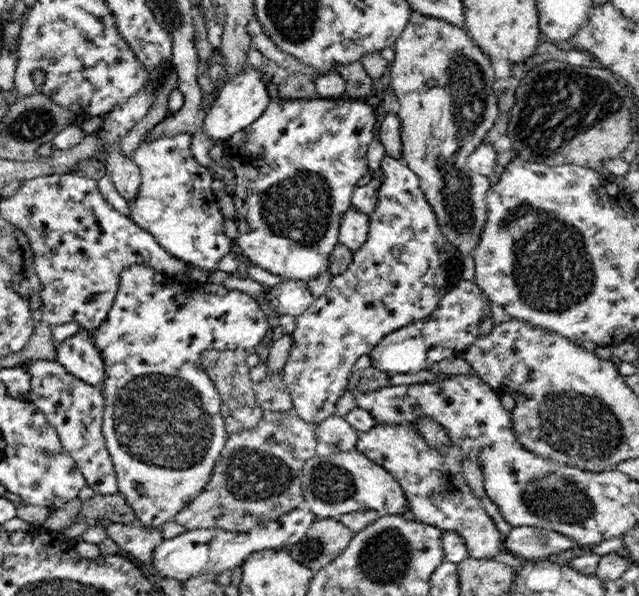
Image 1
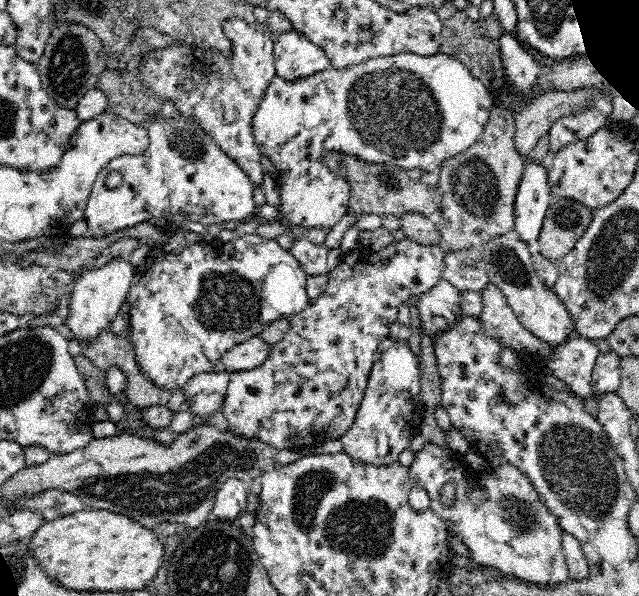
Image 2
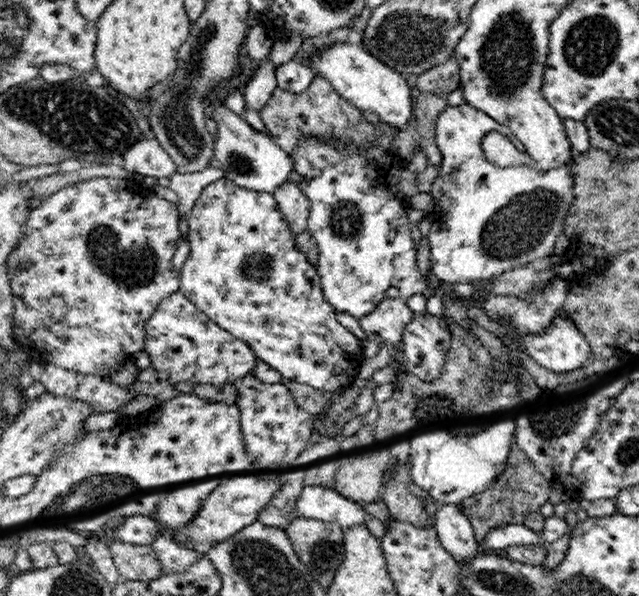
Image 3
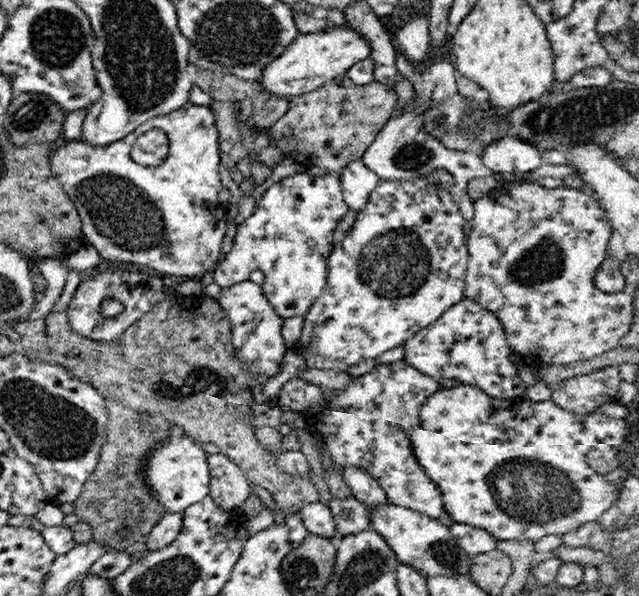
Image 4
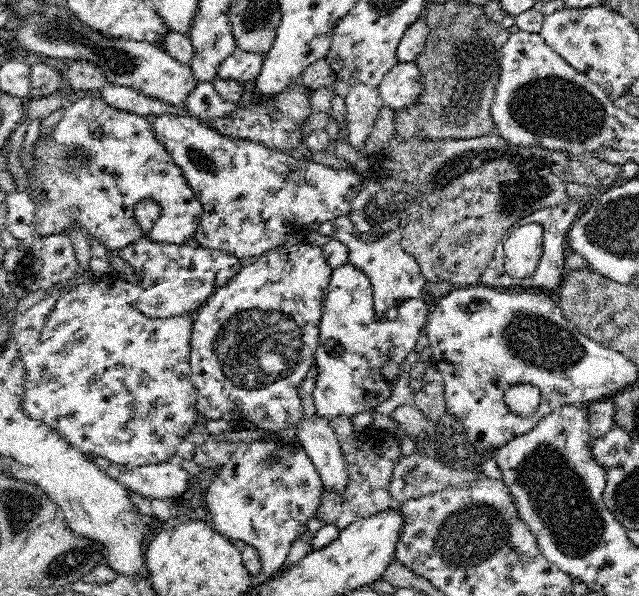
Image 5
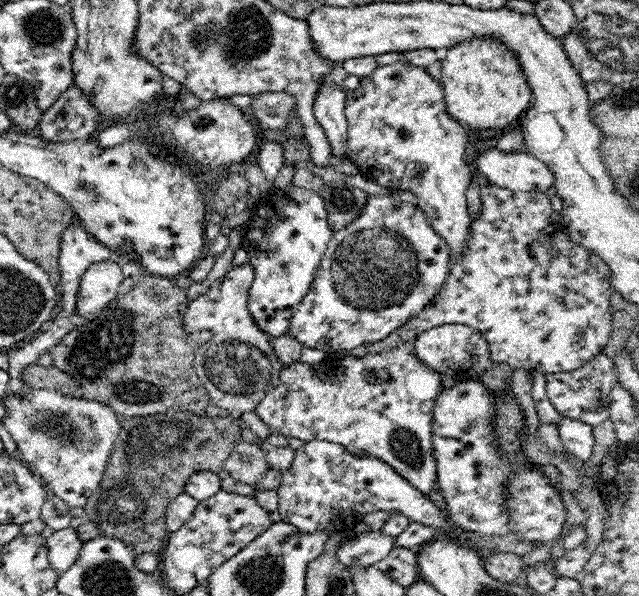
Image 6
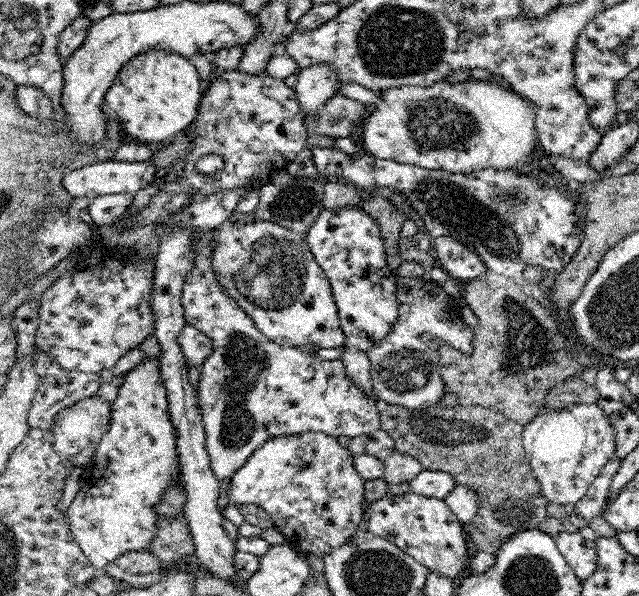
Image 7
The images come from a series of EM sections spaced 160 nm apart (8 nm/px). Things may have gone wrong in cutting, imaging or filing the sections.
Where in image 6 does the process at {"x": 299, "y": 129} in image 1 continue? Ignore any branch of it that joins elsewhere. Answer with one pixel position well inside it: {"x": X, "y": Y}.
{"x": 288, "y": 230}

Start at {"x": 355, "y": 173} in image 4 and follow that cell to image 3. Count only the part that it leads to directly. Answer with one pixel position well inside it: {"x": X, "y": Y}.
{"x": 293, "y": 203}

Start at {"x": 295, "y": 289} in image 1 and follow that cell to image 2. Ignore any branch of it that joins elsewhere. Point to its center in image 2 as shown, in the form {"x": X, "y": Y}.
{"x": 312, "y": 257}

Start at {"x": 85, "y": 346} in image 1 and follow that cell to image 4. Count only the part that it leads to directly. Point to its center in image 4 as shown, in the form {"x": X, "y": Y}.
{"x": 138, "y": 292}

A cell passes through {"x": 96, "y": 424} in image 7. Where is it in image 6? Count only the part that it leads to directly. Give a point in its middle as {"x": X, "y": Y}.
{"x": 574, "y": 436}

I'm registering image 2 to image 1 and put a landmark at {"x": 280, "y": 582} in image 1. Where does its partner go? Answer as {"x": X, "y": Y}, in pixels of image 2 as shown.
{"x": 581, "y": 181}

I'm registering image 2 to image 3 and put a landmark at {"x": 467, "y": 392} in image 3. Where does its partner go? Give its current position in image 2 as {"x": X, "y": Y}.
{"x": 351, "y": 141}

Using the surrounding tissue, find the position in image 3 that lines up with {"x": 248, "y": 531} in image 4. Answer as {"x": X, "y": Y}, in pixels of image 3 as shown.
{"x": 375, "y": 520}

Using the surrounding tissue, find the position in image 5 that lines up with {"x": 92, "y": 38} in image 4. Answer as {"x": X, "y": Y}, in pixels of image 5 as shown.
{"x": 601, "y": 499}

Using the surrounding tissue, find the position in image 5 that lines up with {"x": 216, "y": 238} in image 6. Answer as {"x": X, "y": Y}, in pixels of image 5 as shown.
{"x": 422, "y": 335}

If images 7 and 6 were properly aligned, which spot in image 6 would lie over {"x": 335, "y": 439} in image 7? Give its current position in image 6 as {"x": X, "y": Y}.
{"x": 303, "y": 439}

